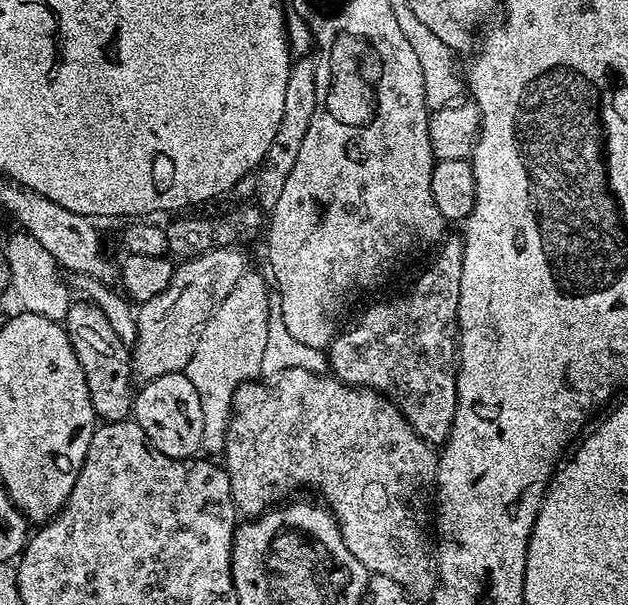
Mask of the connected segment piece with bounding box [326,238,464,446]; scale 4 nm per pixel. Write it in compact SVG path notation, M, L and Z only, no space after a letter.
M445 239L432 265L408 292L366 309L364 317L353 328L337 332L326 349L331 375L344 384L372 388L388 397L408 419L408 425L433 446L447 441L456 413L456 315L463 249L459 239Z

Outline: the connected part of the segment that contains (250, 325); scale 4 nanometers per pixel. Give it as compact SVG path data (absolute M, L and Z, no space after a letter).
M246 274L231 290L226 301L214 312L206 324L203 337L185 368L198 393L202 407L203 430L201 451L223 451L226 429L232 414L233 394L240 385L257 379L261 373L262 357L268 335L268 286L253 274Z

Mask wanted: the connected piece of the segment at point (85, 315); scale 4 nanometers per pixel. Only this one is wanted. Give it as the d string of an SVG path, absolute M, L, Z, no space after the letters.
M72 302L62 323L68 331L83 373L86 374L91 405L94 406L97 417L107 423L125 420L131 415L134 403L134 388L131 388L132 382L134 383L131 349L119 340L117 331L110 326L109 319L102 314L99 306L93 302L85 303Z

